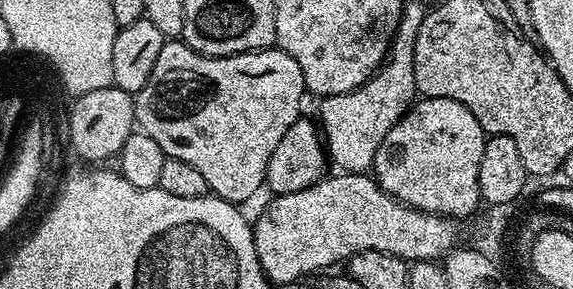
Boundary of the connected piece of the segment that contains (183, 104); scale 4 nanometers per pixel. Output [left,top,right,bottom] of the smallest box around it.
[133,40,307,204]

